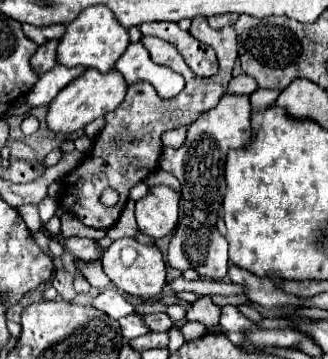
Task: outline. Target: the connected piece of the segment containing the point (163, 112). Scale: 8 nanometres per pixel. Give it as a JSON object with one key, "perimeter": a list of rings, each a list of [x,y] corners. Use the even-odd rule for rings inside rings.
{"perimeter":[[[198,16],[192,20],[190,34],[196,40],[210,44],[216,50],[216,56],[220,60],[220,72],[216,72],[214,76],[208,76],[208,78],[200,78],[186,66],[182,54],[172,44],[168,44],[160,38],[142,38],[140,40],[144,44],[144,48],[150,52],[152,60],[156,64],[166,64],[174,72],[182,74],[186,78],[186,86],[178,96],[164,100],[158,96],[158,92],[154,90],[152,84],[134,84],[128,88],[122,104],[114,112],[106,114],[106,126],[94,138],[94,148],[84,156],[82,164],[60,182],[62,184],[60,202],[62,202],[64,210],[76,214],[86,226],[92,226],[98,230],[108,230],[110,226],[114,226],[128,200],[130,188],[134,184],[142,182],[150,172],[154,172],[158,168],[158,158],[162,152],[160,136],[166,130],[192,124],[202,112],[214,108],[218,104],[218,100],[226,94],[226,86],[232,78],[232,68],[238,58],[236,30],[232,26],[214,30],[208,26],[208,20],[204,16]],[[106,188],[112,188],[118,192],[120,200],[116,202],[116,206],[108,208],[100,202],[100,196]]]}

